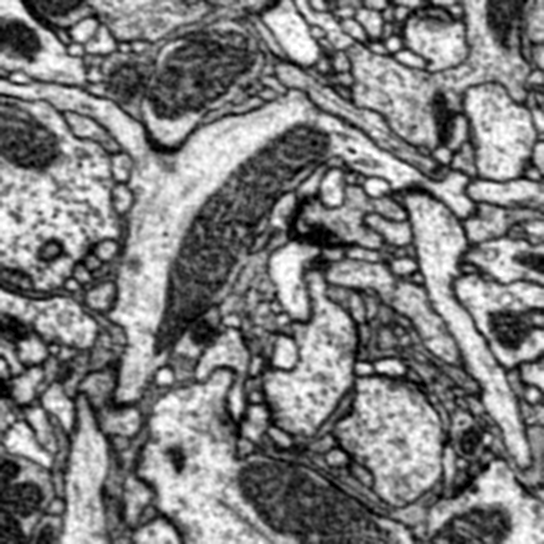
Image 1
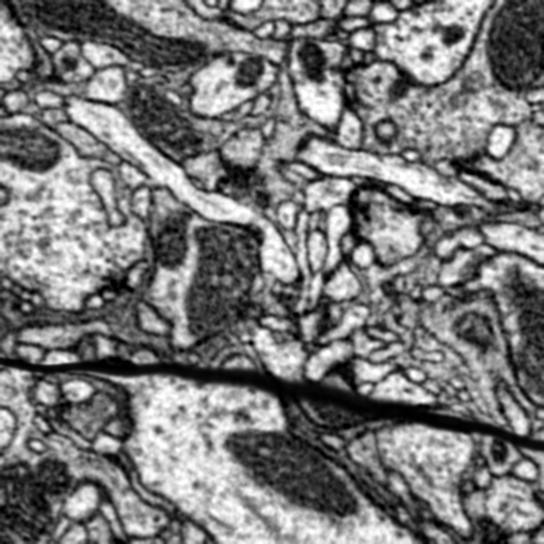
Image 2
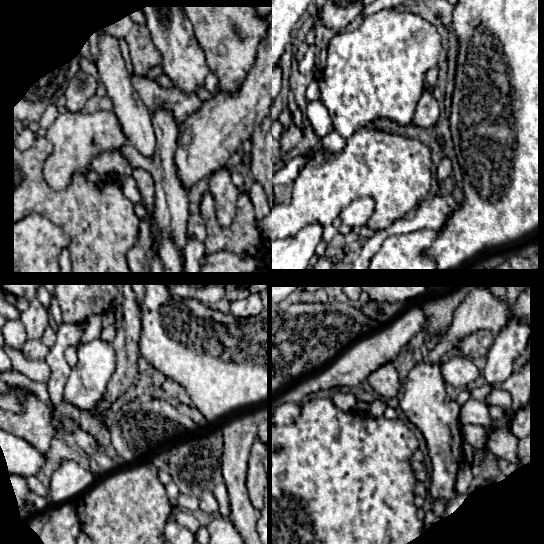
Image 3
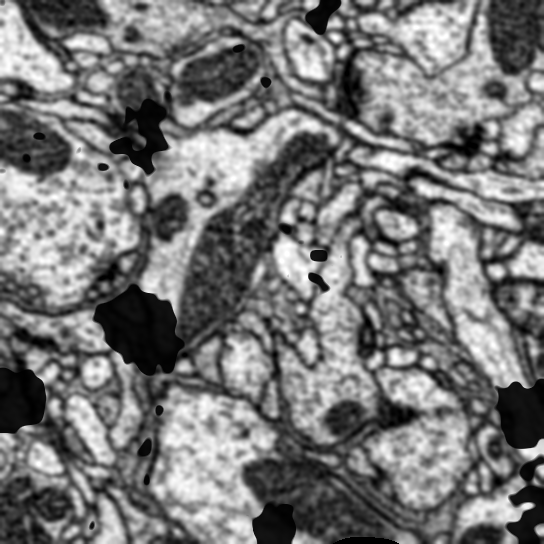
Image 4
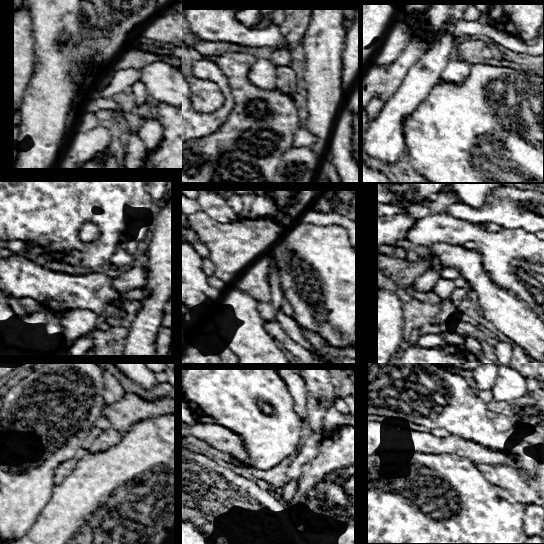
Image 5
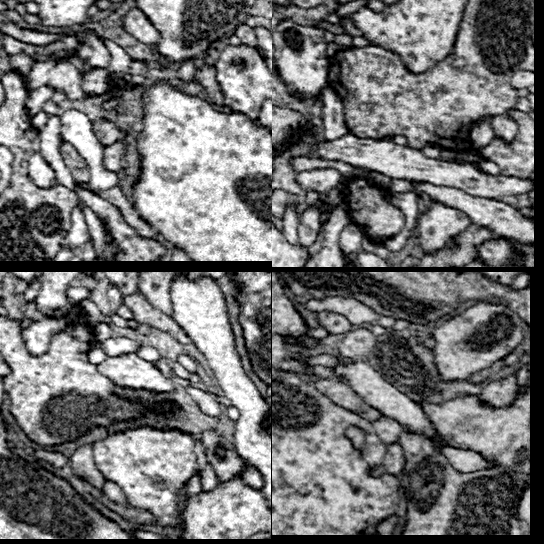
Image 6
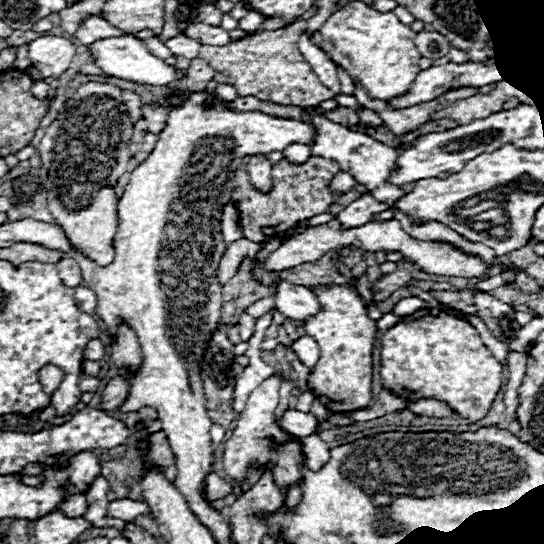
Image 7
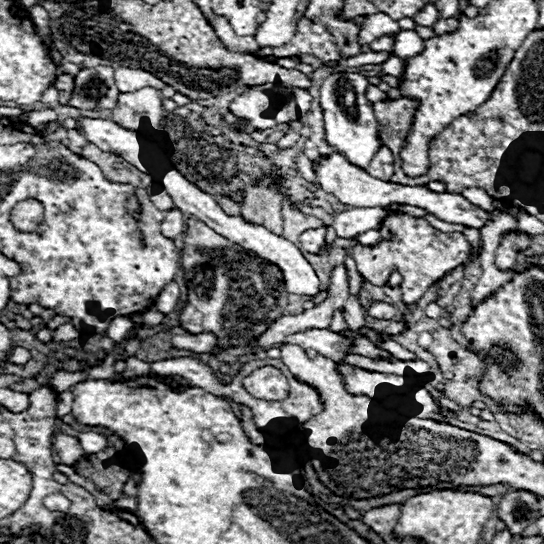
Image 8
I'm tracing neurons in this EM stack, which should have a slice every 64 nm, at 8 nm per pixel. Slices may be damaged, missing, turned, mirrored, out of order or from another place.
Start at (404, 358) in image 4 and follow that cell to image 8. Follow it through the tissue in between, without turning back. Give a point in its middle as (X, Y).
(358, 382)

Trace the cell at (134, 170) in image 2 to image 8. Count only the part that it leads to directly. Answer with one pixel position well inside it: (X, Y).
(163, 200)

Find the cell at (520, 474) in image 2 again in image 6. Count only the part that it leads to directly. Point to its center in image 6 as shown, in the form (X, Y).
(251, 476)

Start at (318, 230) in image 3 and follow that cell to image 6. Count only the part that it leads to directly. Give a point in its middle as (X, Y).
(287, 260)

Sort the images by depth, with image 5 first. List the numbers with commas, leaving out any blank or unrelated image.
5, 7, 1, 3, 4, 6, 2, 8

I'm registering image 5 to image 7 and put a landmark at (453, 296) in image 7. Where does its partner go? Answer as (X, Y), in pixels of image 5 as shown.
(491, 347)

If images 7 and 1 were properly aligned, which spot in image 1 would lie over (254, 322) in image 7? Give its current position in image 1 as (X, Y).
(256, 306)

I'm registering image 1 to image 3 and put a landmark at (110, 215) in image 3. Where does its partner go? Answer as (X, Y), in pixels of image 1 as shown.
(423, 123)

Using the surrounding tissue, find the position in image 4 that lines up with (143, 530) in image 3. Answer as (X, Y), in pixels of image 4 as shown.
(113, 13)

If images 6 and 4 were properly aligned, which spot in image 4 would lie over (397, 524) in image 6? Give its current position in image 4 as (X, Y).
(140, 261)

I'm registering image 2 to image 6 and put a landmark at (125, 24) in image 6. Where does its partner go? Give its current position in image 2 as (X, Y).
(128, 316)

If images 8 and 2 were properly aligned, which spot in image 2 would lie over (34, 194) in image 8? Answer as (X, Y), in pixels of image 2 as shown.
(2, 173)

